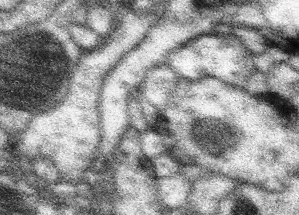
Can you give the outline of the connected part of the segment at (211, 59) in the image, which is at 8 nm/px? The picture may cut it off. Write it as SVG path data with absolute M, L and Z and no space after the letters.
M208 33L202 37L196 37L194 41L188 41L186 45L174 49L174 53L168 55L168 65L174 73L178 73L180 77L188 79L188 81L198 81L202 77L216 77L228 85L236 85L240 89L246 87L250 75L256 71L254 63L252 63L252 51L240 41L236 39L236 35L220 35L220 33Z

